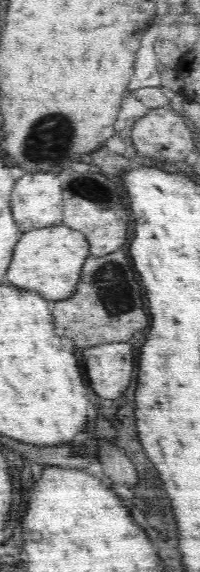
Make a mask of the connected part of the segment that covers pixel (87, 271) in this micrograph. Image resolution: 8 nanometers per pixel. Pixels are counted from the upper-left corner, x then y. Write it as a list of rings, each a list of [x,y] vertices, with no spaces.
[[[118,249],[106,257],[88,256],[75,292],[68,299],[55,301],[51,315],[55,327],[72,339],[75,347],[82,349],[112,341],[128,341],[132,333],[142,331],[150,323],[142,307],[140,283],[136,281],[134,269],[130,267],[124,249]]]

